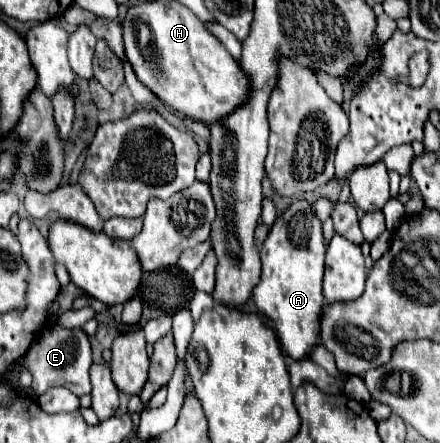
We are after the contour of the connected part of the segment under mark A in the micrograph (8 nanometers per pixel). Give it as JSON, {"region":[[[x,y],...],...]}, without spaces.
{"region":[[[296,201],[274,221],[260,253],[262,277],[254,289],[254,301],[258,309],[274,321],[282,349],[292,359],[304,359],[318,343],[318,319],[324,307],[324,253],[326,243],[322,237],[322,221],[308,201]]]}

